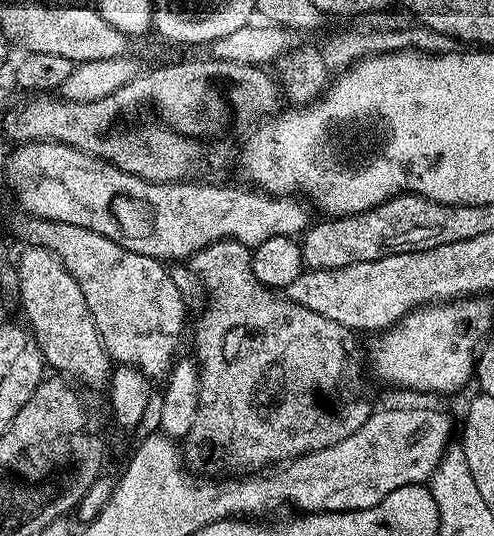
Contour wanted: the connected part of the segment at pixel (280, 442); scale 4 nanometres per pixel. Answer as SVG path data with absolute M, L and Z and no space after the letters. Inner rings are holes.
M217 240L188 260L205 295L210 295L194 332L194 344L198 347L198 409L190 432L184 437L185 459L187 456L195 469L215 464L226 467L230 474L265 470L306 452L344 442L348 434L354 434L368 422L372 411L358 377L362 368L354 357L355 337L351 329L265 288L252 274L251 255L251 249L240 242Z

